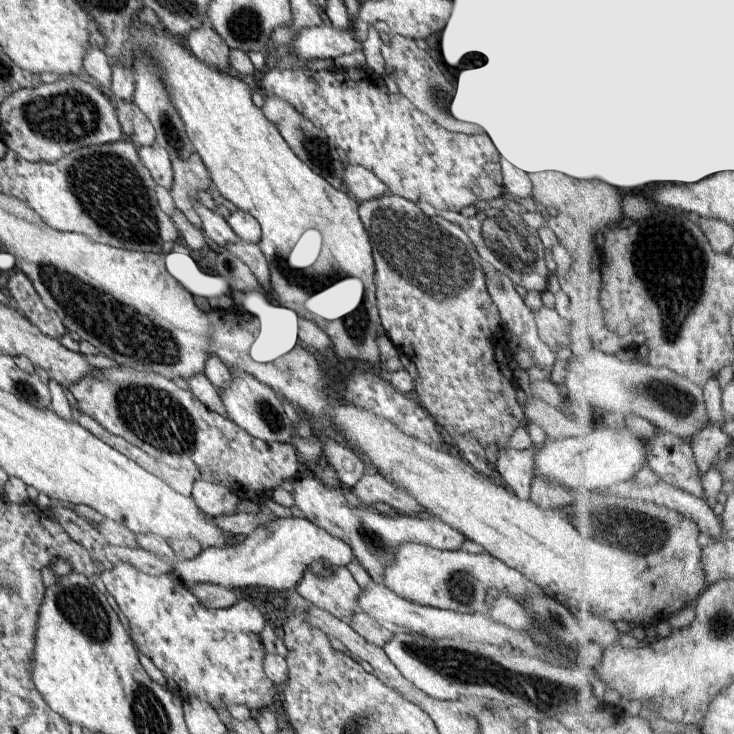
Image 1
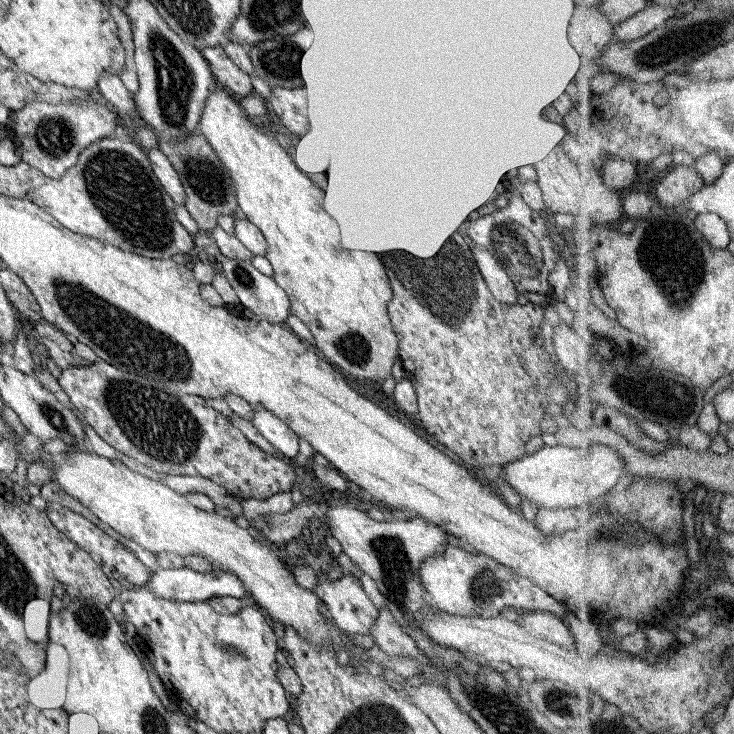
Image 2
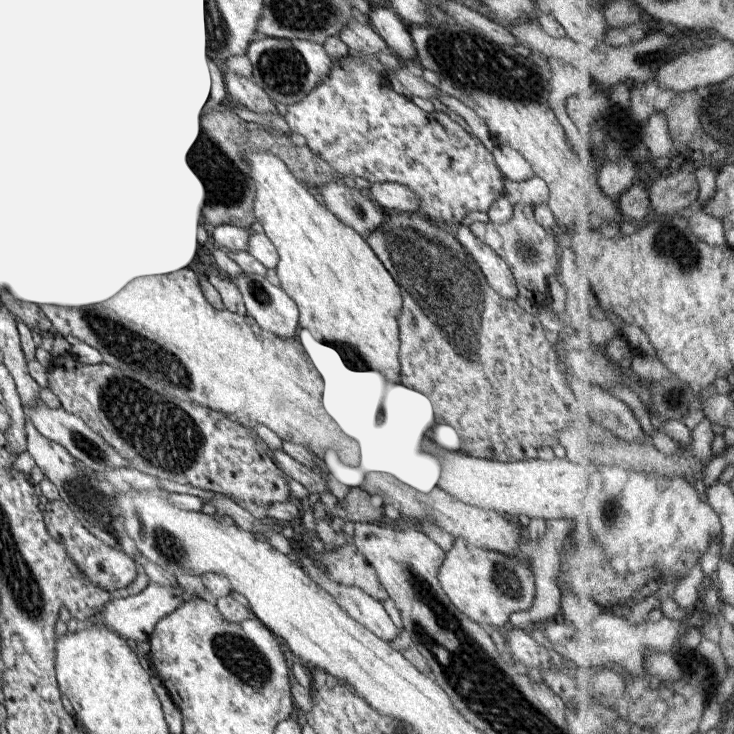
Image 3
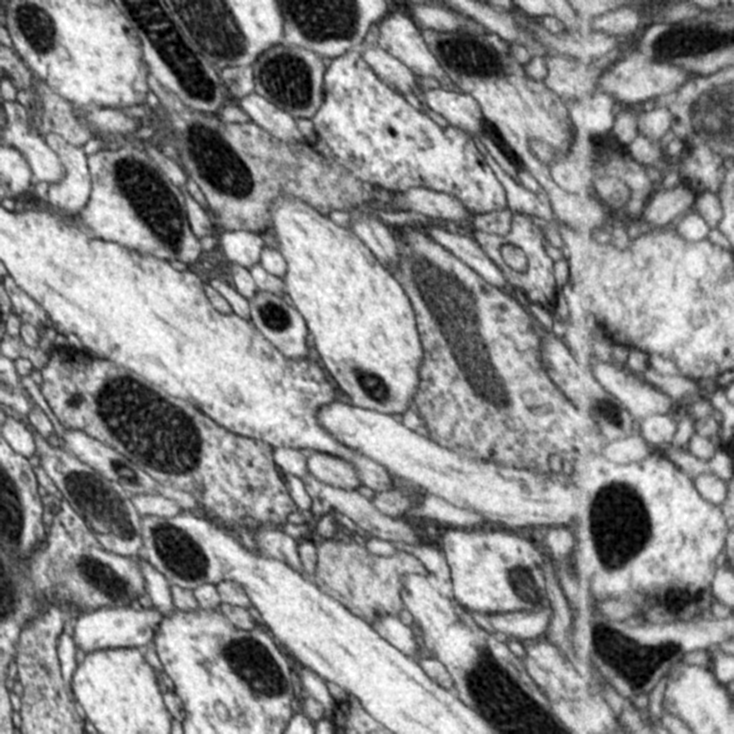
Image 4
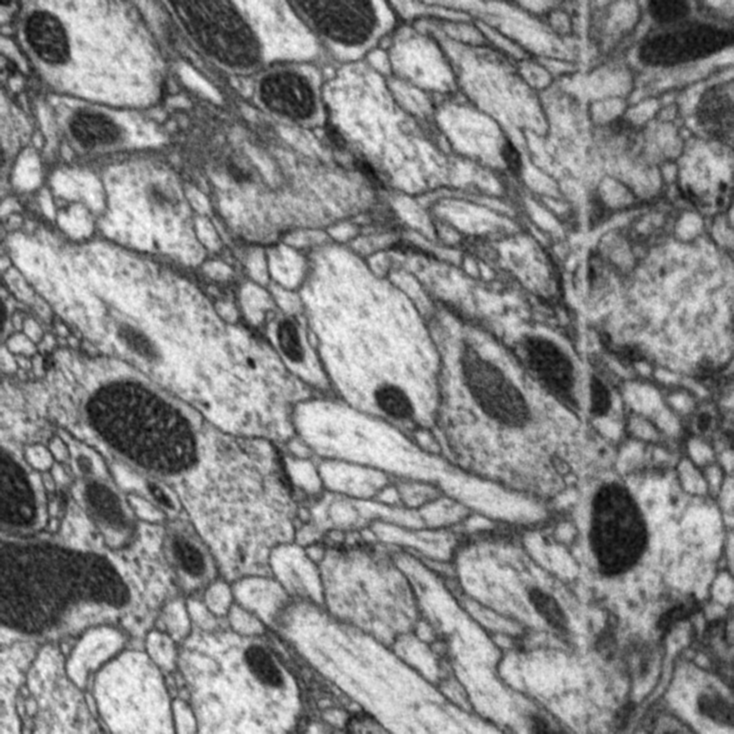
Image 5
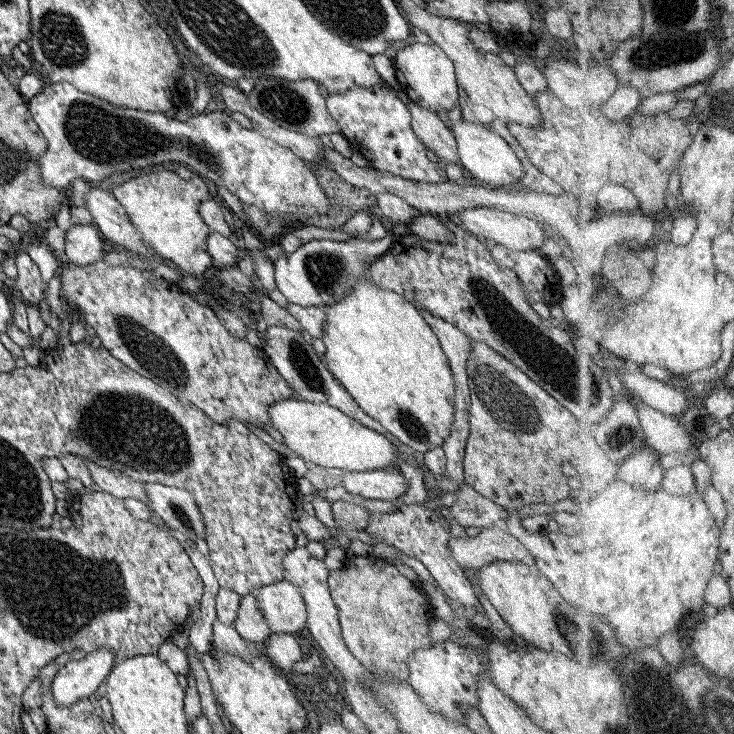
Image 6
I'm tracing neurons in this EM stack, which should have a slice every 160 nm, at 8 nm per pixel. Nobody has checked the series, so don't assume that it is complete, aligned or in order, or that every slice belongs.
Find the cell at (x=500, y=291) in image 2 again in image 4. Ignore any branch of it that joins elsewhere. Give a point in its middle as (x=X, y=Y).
(x=468, y=251)

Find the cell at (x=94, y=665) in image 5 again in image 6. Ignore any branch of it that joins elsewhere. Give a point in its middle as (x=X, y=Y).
(x=77, y=681)

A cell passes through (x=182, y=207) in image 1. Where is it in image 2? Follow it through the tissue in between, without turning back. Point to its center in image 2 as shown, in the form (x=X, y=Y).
(x=210, y=193)

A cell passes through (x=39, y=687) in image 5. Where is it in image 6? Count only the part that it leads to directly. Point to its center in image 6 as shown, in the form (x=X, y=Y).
(x=78, y=731)

